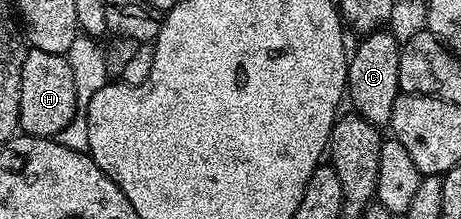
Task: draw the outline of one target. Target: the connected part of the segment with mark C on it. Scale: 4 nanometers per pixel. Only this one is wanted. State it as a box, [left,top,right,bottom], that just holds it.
[347,29,401,129]

